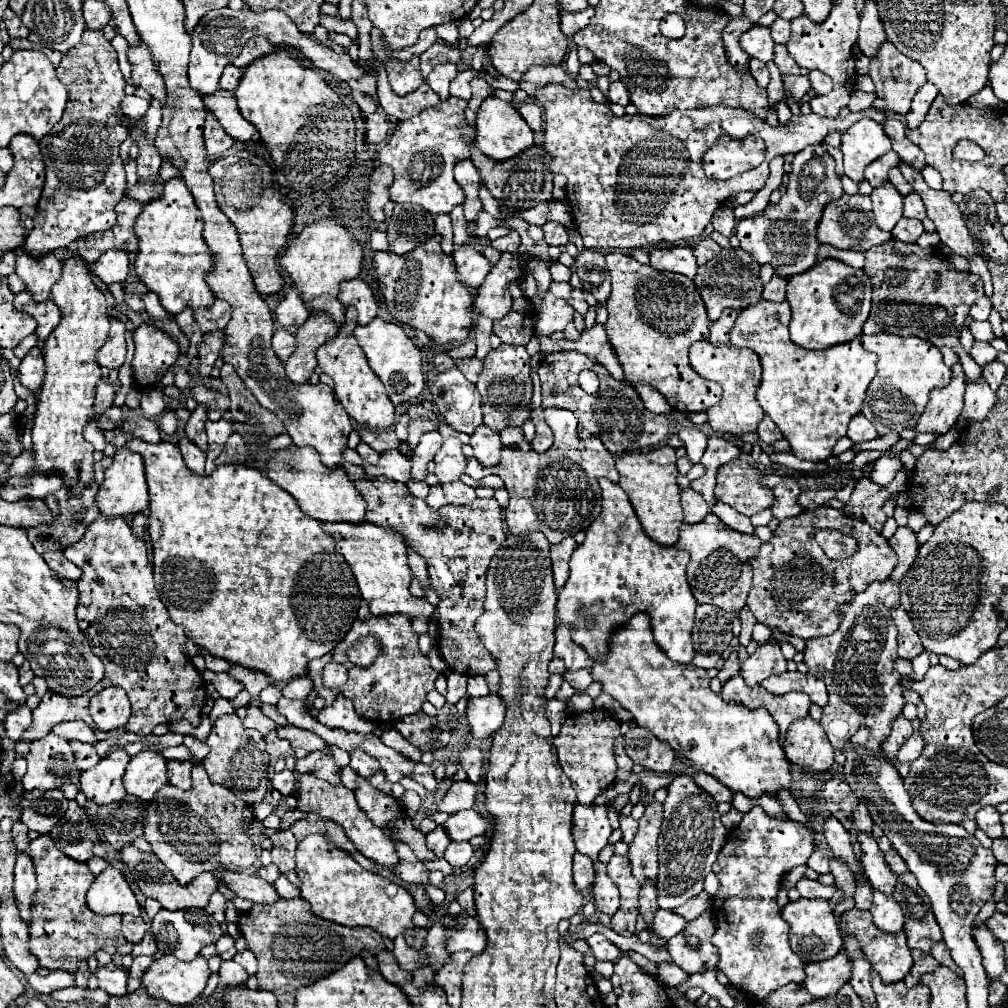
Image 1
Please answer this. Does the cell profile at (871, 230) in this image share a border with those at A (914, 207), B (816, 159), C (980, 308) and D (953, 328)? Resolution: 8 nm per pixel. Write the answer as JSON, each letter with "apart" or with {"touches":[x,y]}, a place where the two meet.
{"A":"apart","B":{"touches":[821,215]},"C":"apart","D":{"touches":[878,244]}}

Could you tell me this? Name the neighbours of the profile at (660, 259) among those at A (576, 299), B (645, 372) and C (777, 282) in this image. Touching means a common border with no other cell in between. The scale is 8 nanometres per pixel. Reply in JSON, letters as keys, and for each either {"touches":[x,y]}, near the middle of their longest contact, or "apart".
{"A":"apart","B":{"touches":[671,271]},"C":"apart"}

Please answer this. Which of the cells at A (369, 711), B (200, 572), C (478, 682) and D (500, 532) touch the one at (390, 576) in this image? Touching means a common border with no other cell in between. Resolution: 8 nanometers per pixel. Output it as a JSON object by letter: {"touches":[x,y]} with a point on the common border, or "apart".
{"A":{"touches":[389,614]},"B":{"touches":[350,567]},"C":"apart","D":{"touches":[388,531]}}

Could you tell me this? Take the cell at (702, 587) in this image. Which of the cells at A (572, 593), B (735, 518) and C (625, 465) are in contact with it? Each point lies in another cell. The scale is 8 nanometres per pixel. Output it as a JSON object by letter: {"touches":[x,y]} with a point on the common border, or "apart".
{"A":{"touches":[686,572]},"B":{"touches":[729,526]},"C":{"touches":[678,534]}}

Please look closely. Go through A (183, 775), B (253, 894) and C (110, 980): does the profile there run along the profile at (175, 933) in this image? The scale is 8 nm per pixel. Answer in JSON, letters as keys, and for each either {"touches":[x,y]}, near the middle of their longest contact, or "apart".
{"A":"apart","B":"apart","C":"apart"}

